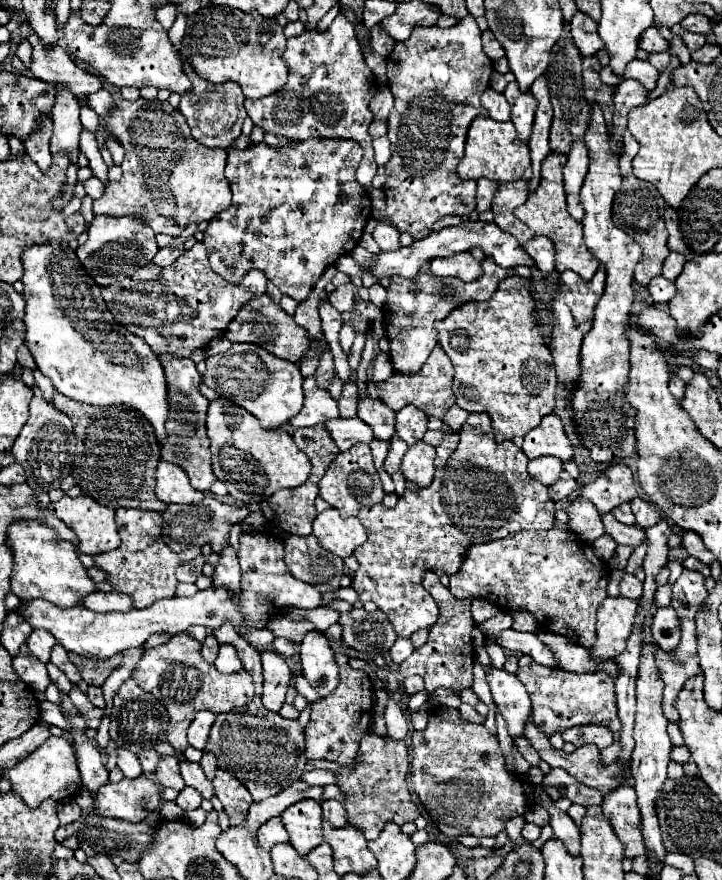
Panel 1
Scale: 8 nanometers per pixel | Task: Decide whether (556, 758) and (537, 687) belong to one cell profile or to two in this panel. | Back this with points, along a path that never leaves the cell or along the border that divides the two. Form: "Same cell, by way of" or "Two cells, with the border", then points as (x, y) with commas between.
Two cells, with the border (532, 720), (533, 724), (543, 734), (545, 734), (545, 736), (549, 737)

